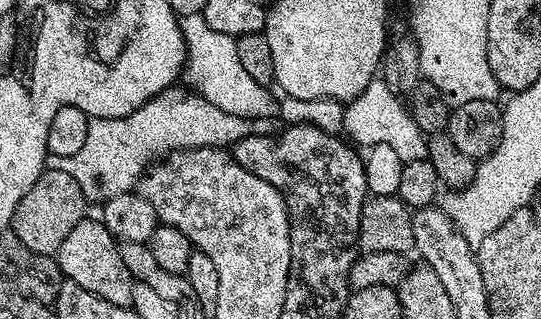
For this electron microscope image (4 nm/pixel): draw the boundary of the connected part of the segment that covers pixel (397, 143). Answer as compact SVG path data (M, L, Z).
M374 79L359 95L347 102L343 125L347 140L356 147L386 143L386 147L393 149L398 154L398 159L403 161L427 157L428 143L425 134L421 133L420 128L414 123L414 119L408 113L407 104L401 98L400 101L396 98L397 90L391 84L388 86L380 80Z

